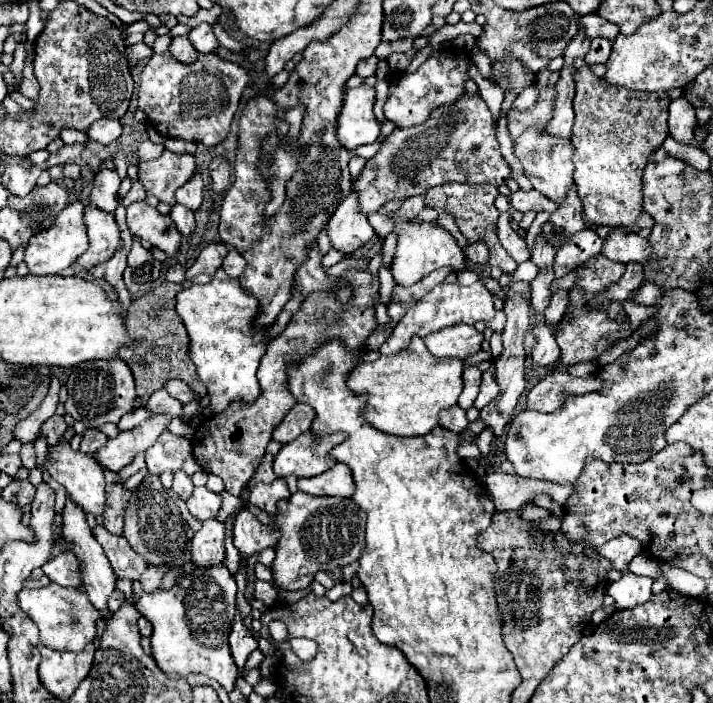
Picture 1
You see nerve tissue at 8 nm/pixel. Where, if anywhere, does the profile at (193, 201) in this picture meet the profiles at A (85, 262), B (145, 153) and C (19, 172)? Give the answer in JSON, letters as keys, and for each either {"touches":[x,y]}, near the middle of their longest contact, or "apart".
{"A":"apart","B":"apart","C":"apart"}

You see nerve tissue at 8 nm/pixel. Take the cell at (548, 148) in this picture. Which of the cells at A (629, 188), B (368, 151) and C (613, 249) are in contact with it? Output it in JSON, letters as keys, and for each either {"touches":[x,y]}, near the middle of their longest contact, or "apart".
{"A":{"touches":[572,161]},"B":"apart","C":"apart"}

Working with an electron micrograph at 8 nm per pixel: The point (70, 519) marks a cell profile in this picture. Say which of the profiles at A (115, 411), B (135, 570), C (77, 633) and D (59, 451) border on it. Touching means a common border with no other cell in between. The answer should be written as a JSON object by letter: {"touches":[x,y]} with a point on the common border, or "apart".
{"A":"apart","B":{"touches":[104,552]},"C":{"touches":[92,604]},"D":{"touches":[77,506]}}

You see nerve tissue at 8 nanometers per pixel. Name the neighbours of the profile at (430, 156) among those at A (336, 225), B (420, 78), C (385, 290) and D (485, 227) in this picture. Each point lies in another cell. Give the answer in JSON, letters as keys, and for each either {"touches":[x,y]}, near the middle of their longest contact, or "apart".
{"A":{"touches":[358,200]},"B":{"touches":[429,113]},"C":"apart","D":{"touches":[462,183]}}

